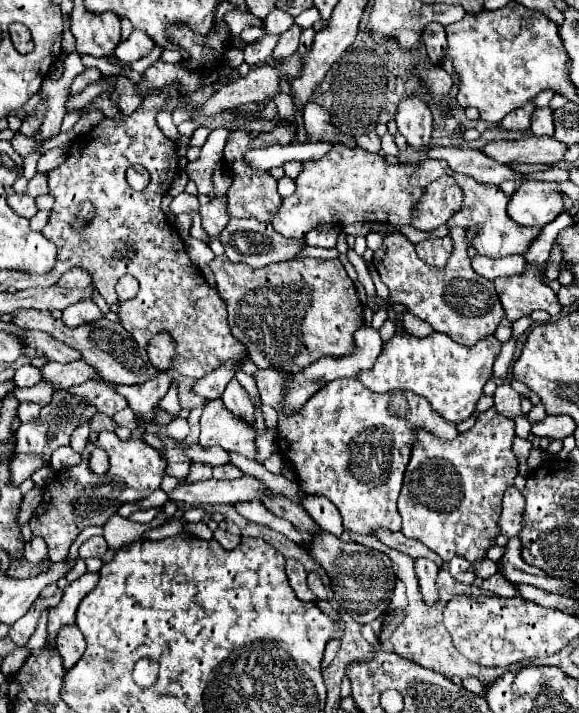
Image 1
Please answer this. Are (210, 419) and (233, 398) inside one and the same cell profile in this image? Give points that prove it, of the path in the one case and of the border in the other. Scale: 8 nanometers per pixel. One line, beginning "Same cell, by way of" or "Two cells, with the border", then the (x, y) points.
Two cells, with the border (221, 398), (225, 408), (228, 408), (229, 412), (233, 413), (233, 416), (241, 417), (241, 420), (254, 427)

